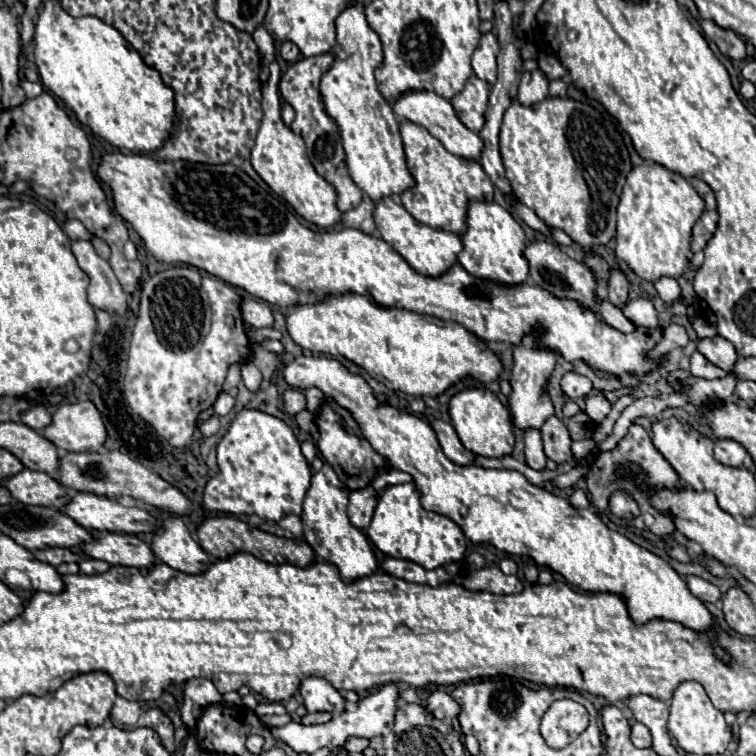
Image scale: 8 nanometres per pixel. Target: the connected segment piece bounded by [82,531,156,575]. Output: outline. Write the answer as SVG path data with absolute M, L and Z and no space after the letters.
M94 531L94 535L94 541L82 545L84 553L94 559L102 559L110 565L136 567L144 575L148 575L148 571L156 563L156 555L152 553L152 549L136 535L100 531Z

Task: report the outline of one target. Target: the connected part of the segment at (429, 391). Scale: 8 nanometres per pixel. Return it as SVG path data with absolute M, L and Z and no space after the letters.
M356 293L330 295L314 305L296 305L290 309L286 323L288 333L302 349L332 357L342 355L364 367L370 377L388 389L414 397L438 397L464 377L492 383L504 369L500 355L460 323L406 309L388 309Z

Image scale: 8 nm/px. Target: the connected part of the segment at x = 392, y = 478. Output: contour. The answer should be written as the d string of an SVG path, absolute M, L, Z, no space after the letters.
M386 469L384 473L380 473L374 481L372 481L372 487L376 491L382 491L386 485L398 485L398 483L410 483L412 477L404 471L396 471L396 469Z

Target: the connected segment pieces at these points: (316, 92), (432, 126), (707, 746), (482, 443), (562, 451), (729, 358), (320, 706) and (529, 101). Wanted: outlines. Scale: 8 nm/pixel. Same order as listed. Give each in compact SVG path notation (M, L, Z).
M324 53L324 55L316 55L316 57L304 57L300 61L296 61L292 67L286 69L286 73L280 79L280 95L284 97L286 103L290 103L296 111L296 119L292 123L292 131L296 135L302 135L306 149L308 149L308 157L314 165L314 169L336 187L338 193L338 209L342 213L354 209L360 201L362 201L362 191L356 187L356 183L352 181L352 177L348 175L346 163L344 163L344 149L342 149L342 139L340 139L340 131L334 123L334 119L326 113L324 103L322 103L322 95L320 95L320 79L322 75L332 67L332 55Z
M412 91L412 93L406 93L402 95L394 105L392 105L394 113L398 119L408 119L412 123L418 123L422 127L426 127L436 139L442 141L442 145L452 153L452 155L458 155L458 157L464 157L464 159L472 159L472 161L480 161L480 153L484 149L484 141L480 139L478 133L470 131L454 113L454 107L450 101L446 101L444 97L432 93L432 91Z
M694 681L682 683L674 691L674 697L670 703L668 731L676 739L680 749L684 749L686 753L696 753L696 755L722 755L732 739L732 731L728 723L724 721L724 715L712 705L704 687Z
M464 389L450 401L452 425L462 441L462 445L474 455L502 459L514 449L514 425L508 407L504 407L490 389Z
M550 417L542 425L542 441L544 441L544 453L548 459L556 463L570 463L574 459L570 451L572 439L568 435L566 425L558 417Z
M712 337L712 339L700 339L698 343L698 351L716 367L730 371L738 359L736 349L730 341L726 341L724 337Z
M308 677L302 681L300 695L304 697L304 705L310 713L314 711L328 711L328 713L342 713L346 699L330 685L330 681L322 677Z
M542 69L526 71L518 87L518 101L522 105L534 105L548 95L548 77Z

